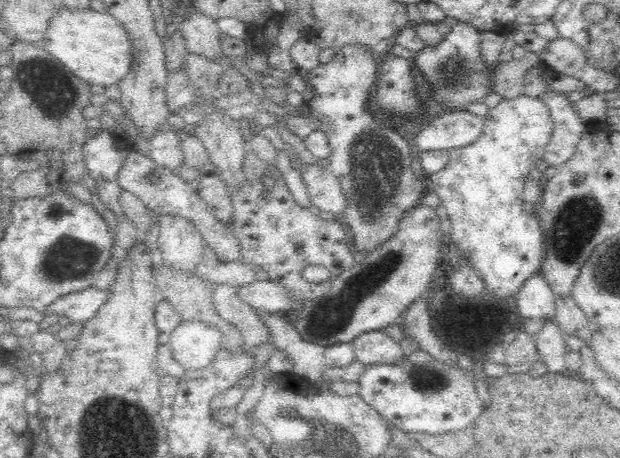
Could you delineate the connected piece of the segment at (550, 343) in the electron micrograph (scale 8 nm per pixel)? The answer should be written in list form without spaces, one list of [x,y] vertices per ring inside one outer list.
[[[548,320],[543,328],[534,335],[534,345],[538,363],[547,368],[547,373],[566,375],[568,373],[568,349],[566,338],[554,320]]]

